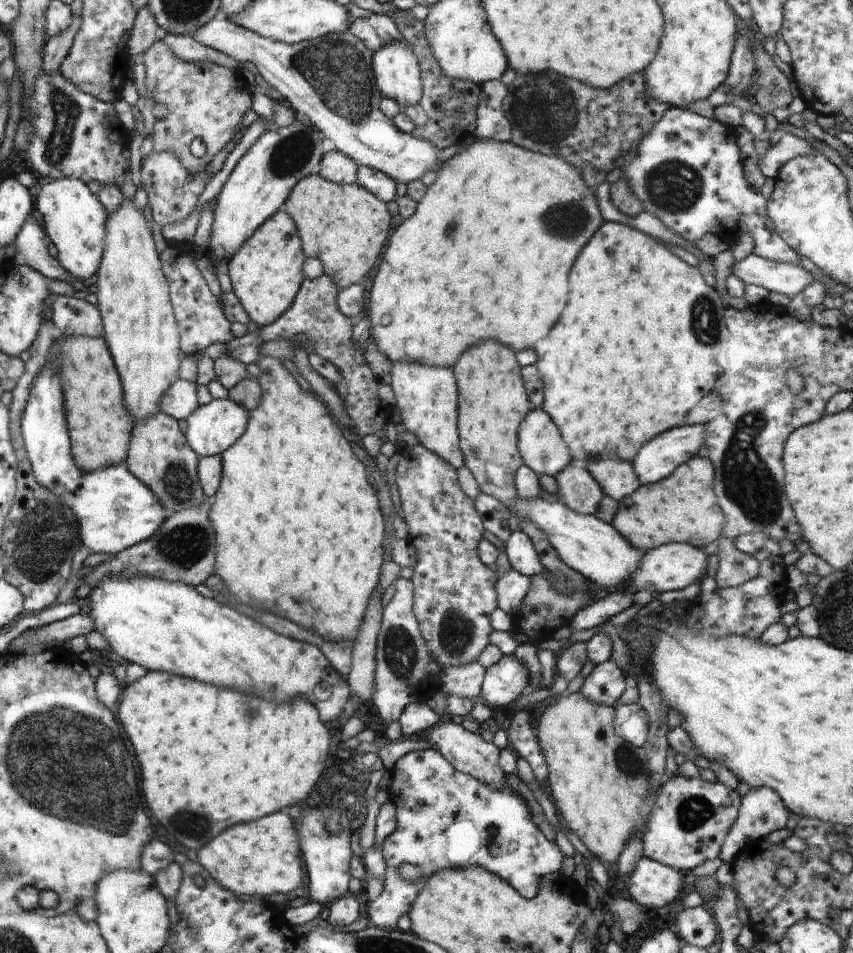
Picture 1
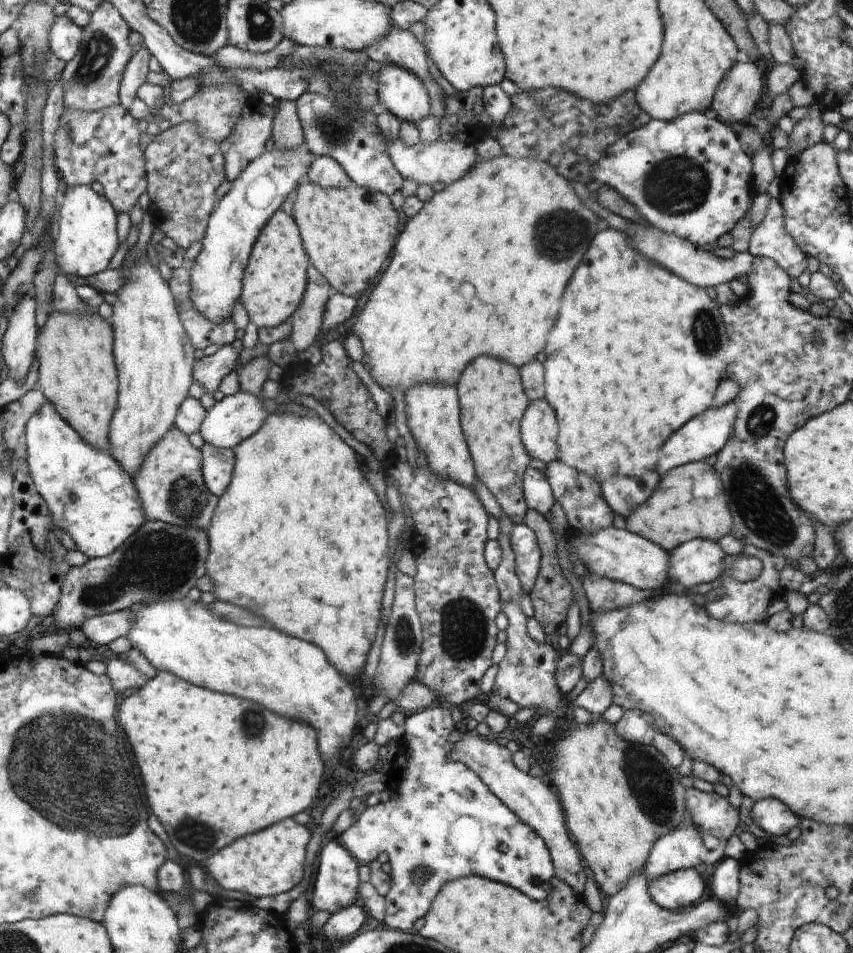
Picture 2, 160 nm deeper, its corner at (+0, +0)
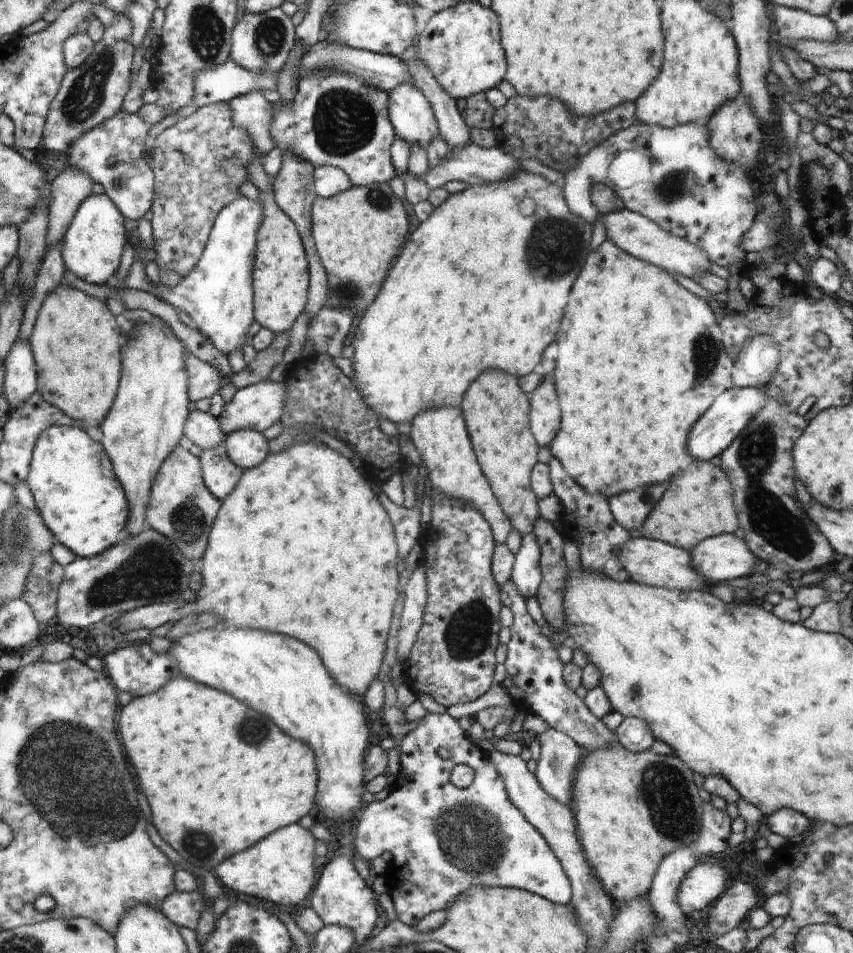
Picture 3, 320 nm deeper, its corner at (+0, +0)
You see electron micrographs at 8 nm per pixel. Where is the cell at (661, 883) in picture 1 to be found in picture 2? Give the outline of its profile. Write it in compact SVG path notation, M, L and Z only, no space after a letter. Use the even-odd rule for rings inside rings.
M695 868L680 869L648 883L649 893L656 904L669 911L692 908L706 892L706 882Z

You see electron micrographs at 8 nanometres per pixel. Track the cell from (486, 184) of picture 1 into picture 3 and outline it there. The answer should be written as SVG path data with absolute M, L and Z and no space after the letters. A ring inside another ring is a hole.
M521 172L510 181L502 181L494 184L470 185L463 192L451 194L433 213L428 220L421 222L417 230L413 230L408 242L405 242L403 253L394 262L392 270L388 272L388 278L384 282L384 294L375 298L367 312L364 313L356 334L354 334L354 354L351 357L353 368L353 383L360 391L364 402L384 420L390 420L394 424L411 424L413 418L428 409L439 407L454 407L462 402L464 390L476 380L484 370L496 370L524 376L536 370L540 370L540 360L544 348L556 338L560 320L564 316L564 306L568 302L570 288L580 274L580 268L590 253L589 246L592 238L593 226L582 217L576 216L566 204L561 183L551 183L541 175ZM524 198L532 198L536 203L536 209L531 216L524 216L520 212L520 202Z

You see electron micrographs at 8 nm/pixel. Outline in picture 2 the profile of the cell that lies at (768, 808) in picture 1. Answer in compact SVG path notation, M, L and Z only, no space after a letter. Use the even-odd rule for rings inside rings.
M765 798L753 803L752 820L772 836L784 836L797 826L800 818L780 800Z

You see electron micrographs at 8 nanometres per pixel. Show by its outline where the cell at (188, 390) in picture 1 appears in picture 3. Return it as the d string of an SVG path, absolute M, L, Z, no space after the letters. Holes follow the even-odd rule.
M195 409L187 418L186 432L188 440L199 446L202 450L208 450L225 442L226 434L221 429L218 418L209 412L205 413Z

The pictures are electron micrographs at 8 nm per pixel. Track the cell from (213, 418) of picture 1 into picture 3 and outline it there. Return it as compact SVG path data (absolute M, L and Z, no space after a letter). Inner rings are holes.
M260 381L237 389L218 417L225 434L233 430L252 429L261 432L280 421L287 398L286 381Z

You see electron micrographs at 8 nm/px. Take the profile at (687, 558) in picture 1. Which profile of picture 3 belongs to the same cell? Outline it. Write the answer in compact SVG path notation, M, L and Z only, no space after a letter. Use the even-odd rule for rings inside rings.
M734 534L704 539L689 553L697 573L712 582L727 583L728 580L750 576L757 559L746 541Z

